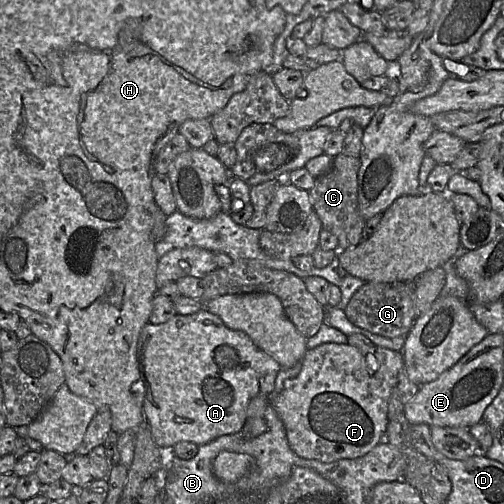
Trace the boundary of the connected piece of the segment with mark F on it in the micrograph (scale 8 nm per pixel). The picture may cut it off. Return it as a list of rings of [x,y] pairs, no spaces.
[[[324,343],[309,349],[301,362],[300,373],[286,380],[274,399],[269,397],[269,404],[283,422],[288,443],[297,456],[323,463],[355,459],[385,440],[389,400],[398,374],[404,368],[401,352],[380,346],[364,352],[348,343]]]

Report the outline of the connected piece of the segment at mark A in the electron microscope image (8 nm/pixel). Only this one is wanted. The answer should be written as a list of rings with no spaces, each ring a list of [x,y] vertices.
[[[202,308],[192,315],[176,314],[163,324],[148,322],[141,330],[137,357],[146,385],[143,403],[145,422],[158,447],[174,447],[179,442],[192,442],[197,446],[219,437],[242,431],[249,402],[259,394],[270,396],[282,369],[279,363],[259,349],[242,331],[231,330],[216,315]]]

